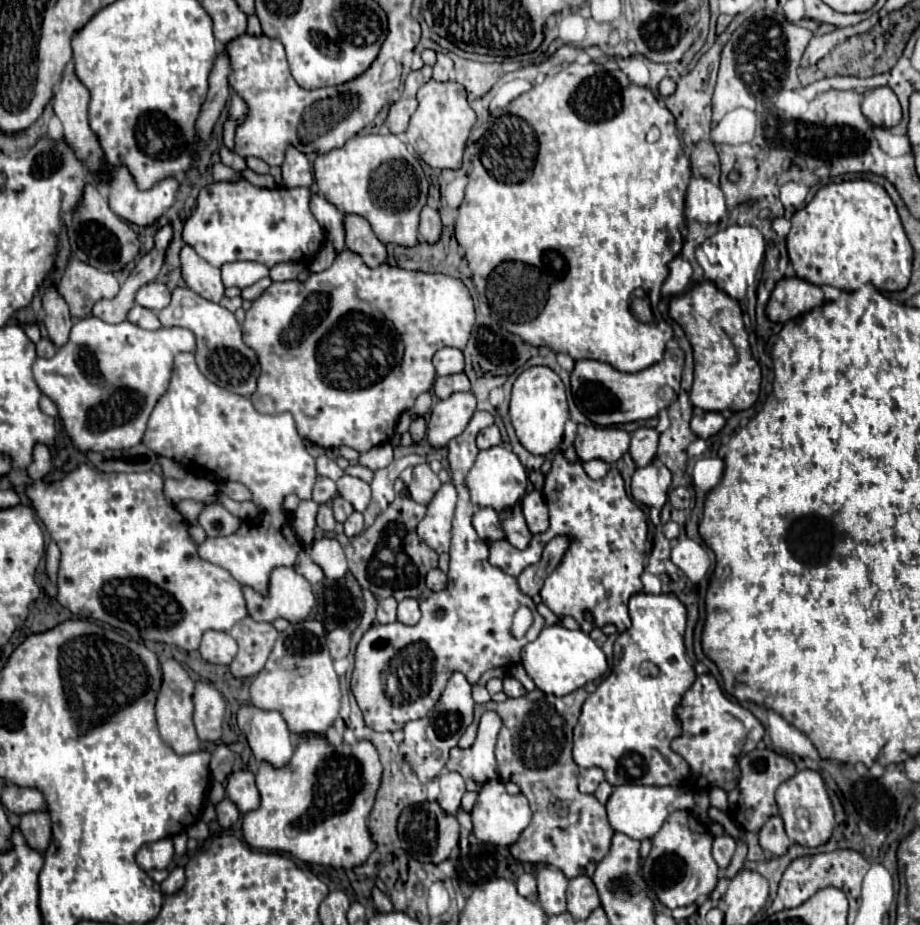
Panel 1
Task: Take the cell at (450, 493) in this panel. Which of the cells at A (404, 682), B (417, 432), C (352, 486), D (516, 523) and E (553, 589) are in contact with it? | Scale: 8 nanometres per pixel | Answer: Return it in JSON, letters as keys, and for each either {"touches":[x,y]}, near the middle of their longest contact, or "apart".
{"A":{"touches":[453,515]},"B":"apart","C":"apart","D":"apart","E":"apart"}

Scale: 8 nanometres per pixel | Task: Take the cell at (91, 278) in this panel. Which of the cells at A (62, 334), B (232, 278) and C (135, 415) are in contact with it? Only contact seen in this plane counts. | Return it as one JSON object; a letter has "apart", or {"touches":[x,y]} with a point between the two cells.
{"A":{"touches":[65,302]},"B":"apart","C":{"touches":[83,317]}}

